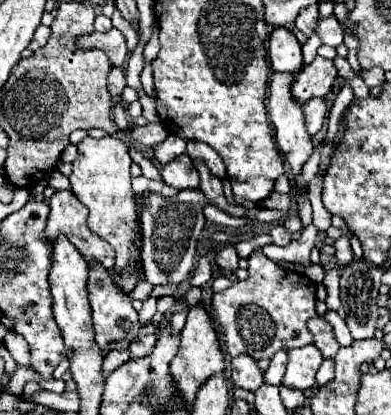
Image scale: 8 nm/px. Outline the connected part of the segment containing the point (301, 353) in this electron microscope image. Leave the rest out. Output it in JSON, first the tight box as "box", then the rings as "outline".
{"box":[282,344,322,390],"outline":[[[314,344],[292,348],[288,352],[288,368],[282,378],[282,386],[292,390],[312,388],[316,384],[316,372],[320,364],[322,364],[322,356]]]}

